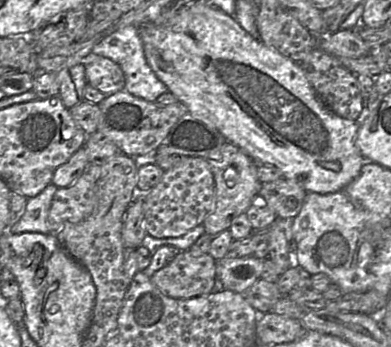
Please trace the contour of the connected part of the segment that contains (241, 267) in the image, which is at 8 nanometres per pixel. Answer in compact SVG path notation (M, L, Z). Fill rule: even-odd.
M255 257L224 258L216 261L216 275L225 290L244 294L259 279L263 272L263 261Z

